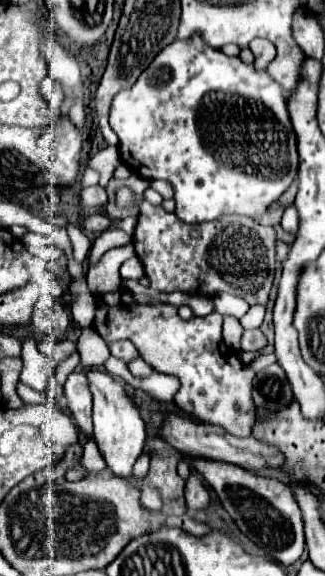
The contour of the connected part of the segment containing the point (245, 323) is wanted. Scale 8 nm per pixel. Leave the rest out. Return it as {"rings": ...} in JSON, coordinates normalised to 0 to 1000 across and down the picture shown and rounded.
{"rings":[[[775,531],[757,542],[757,549],[745,549],[738,563],[745,569],[800,569],[806,556],[812,556],[812,531]]]}

